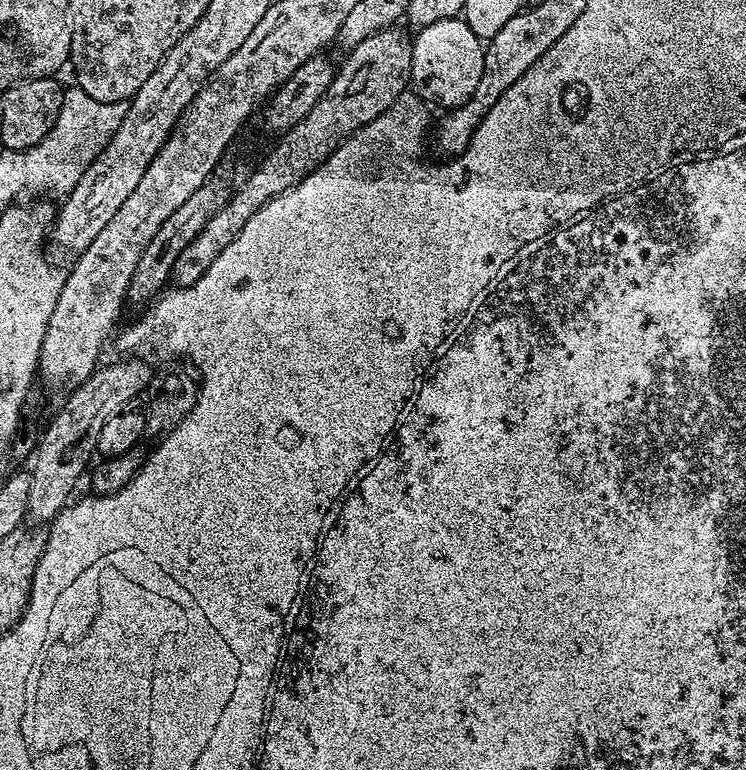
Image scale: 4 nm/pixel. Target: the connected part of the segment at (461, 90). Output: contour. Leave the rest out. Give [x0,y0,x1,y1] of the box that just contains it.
[411,18,484,110]

